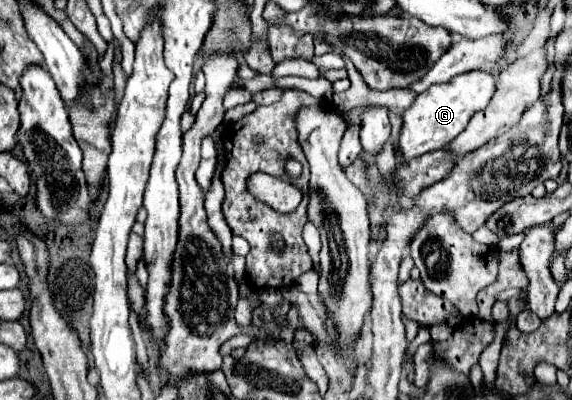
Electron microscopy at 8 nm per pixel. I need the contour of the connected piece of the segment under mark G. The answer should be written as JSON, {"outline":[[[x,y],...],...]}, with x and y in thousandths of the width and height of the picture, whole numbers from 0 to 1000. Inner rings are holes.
{"outline":[[[820,178],[809,188],[795,188],[781,208],[764,208],[747,228],[733,233],[715,273],[705,278],[705,318],[701,343],[694,348],[698,388],[715,403],[736,393],[750,378],[764,378],[781,368],[820,308],[820,298],[851,268],[855,248],[865,233],[865,193],[851,178]]]}

